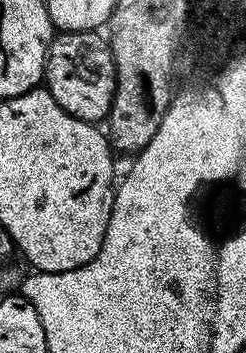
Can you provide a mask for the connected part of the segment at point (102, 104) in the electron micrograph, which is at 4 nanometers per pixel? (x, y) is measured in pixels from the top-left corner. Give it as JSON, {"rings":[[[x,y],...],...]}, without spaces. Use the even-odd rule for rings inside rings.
{"rings":[[[88,30],[62,32],[50,44],[44,75],[45,89],[72,116],[85,122],[101,123],[110,110],[116,88],[114,58],[105,37]]]}

